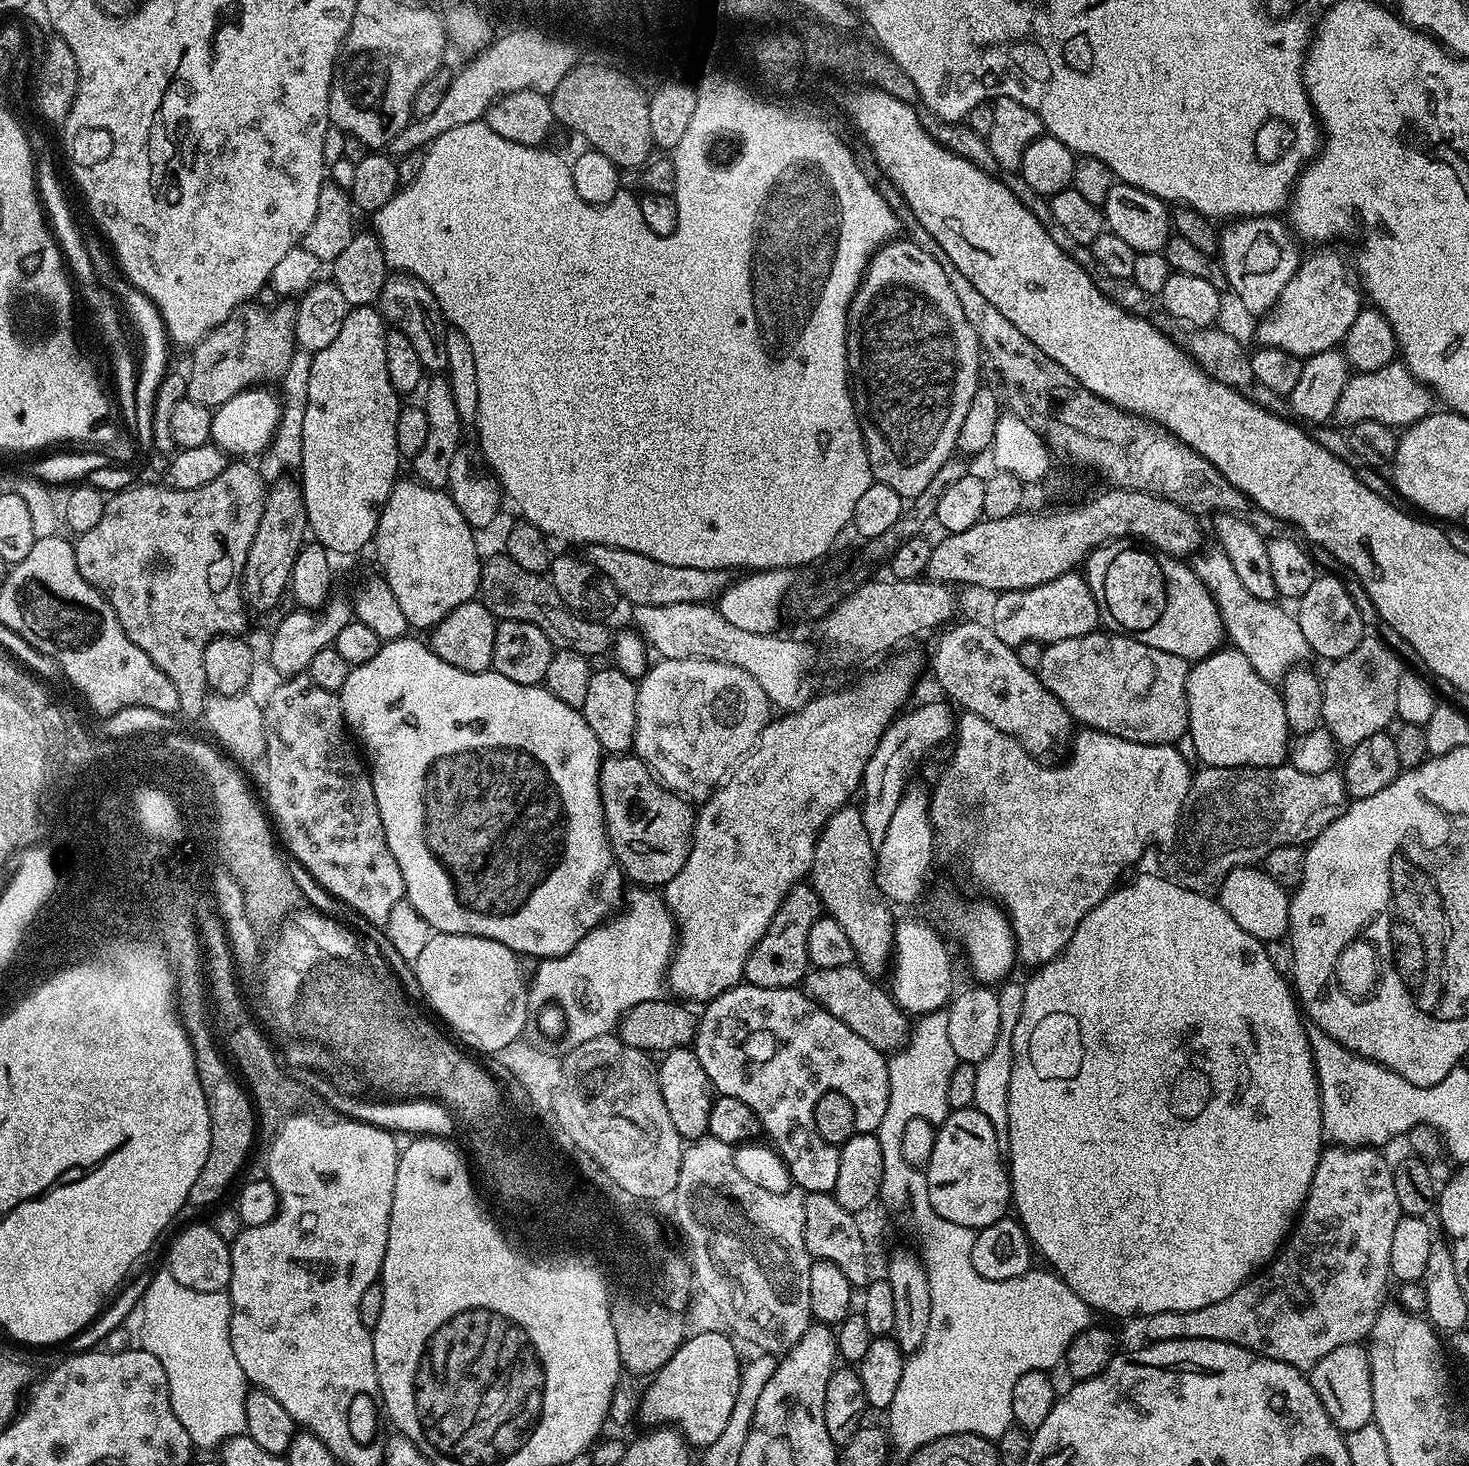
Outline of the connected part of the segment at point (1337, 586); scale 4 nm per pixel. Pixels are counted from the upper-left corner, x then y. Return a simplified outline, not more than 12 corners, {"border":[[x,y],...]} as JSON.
{"border":[[1320,574],[1294,615],[1311,655],[1341,660],[1366,635],[1336,574]]}

